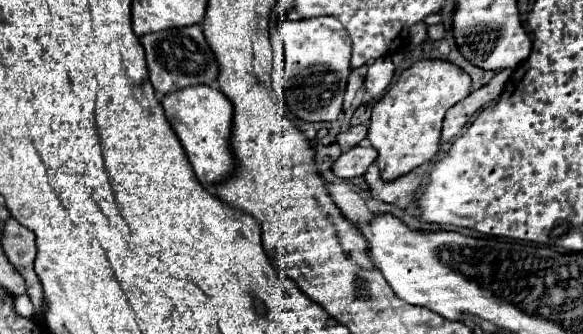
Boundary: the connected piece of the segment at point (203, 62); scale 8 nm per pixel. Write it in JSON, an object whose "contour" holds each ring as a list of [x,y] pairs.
{"contour":[[[200,25],[148,33],[148,35],[142,35],[140,41],[142,41],[142,47],[146,51],[150,83],[154,85],[156,91],[166,95],[166,93],[178,91],[182,87],[190,87],[190,85],[200,85],[200,83],[214,85],[216,83],[218,65],[216,65],[212,49],[208,47],[208,43],[202,35]]]}

